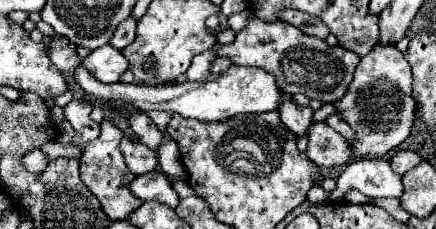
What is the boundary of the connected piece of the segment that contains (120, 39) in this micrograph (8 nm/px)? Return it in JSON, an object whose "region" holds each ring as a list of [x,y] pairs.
{"region":[[[133,17],[127,19],[127,23],[121,23],[109,43],[111,43],[113,47],[117,47],[119,51],[125,49],[127,45],[131,45],[133,39],[135,39],[135,25],[137,25],[137,21],[135,21]]]}

